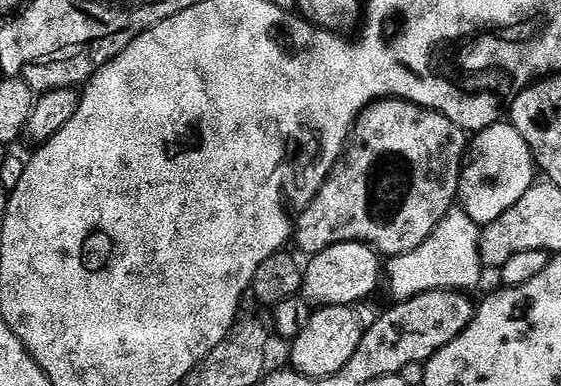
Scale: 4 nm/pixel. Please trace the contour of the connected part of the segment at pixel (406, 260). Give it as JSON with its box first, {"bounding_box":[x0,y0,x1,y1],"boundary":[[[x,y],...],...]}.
{"bounding_box":[385,209,485,301],"boundary":[[[451,209],[439,220],[439,224],[431,230],[435,239],[428,237],[431,243],[425,241],[417,245],[412,251],[406,251],[404,255],[393,255],[385,263],[385,287],[391,290],[392,300],[402,301],[411,299],[421,293],[430,291],[458,291],[460,293],[470,292],[470,287],[475,287],[483,279],[485,266],[482,261],[482,255],[479,252],[479,237],[481,227],[473,219],[460,209]]]}

